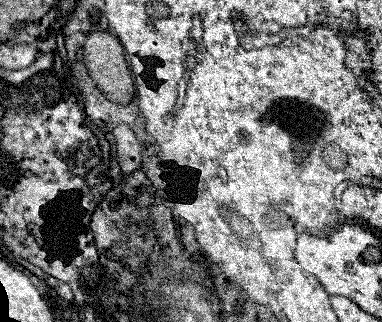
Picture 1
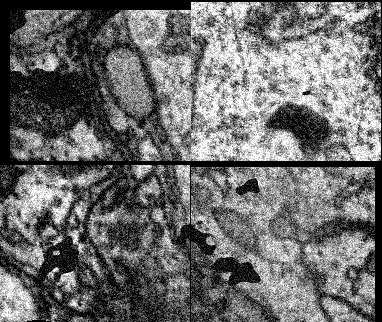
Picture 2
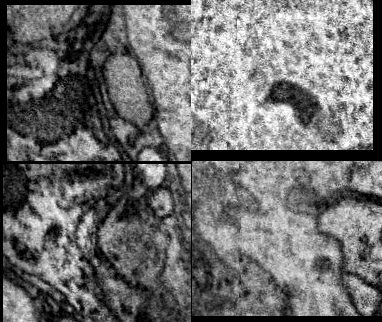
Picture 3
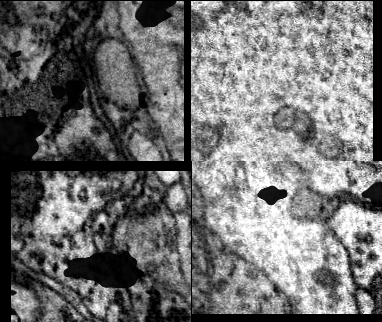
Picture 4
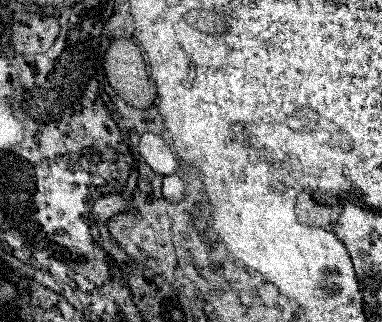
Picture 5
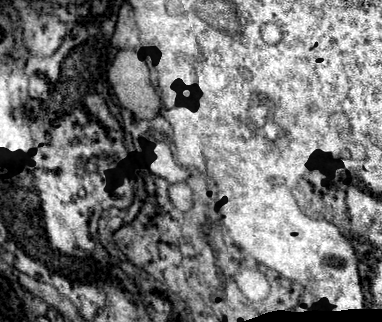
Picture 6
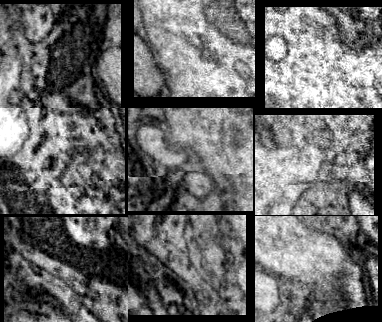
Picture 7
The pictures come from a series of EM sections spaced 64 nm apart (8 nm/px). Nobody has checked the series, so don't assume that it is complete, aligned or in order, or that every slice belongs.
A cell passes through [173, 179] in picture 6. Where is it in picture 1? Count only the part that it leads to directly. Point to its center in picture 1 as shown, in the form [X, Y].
[128, 148]

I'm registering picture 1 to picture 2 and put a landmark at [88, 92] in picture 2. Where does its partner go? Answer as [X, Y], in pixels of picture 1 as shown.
[70, 78]

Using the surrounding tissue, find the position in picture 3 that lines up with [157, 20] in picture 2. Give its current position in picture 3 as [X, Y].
[153, 26]

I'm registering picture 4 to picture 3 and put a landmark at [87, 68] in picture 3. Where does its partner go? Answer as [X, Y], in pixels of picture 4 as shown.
[74, 52]

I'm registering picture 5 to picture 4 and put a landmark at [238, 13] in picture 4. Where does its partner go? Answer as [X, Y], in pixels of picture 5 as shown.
[248, 12]

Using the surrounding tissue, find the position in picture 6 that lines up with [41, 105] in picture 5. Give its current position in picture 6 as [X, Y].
[42, 115]

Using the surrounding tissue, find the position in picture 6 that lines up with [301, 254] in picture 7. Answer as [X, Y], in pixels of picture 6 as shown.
[295, 243]

